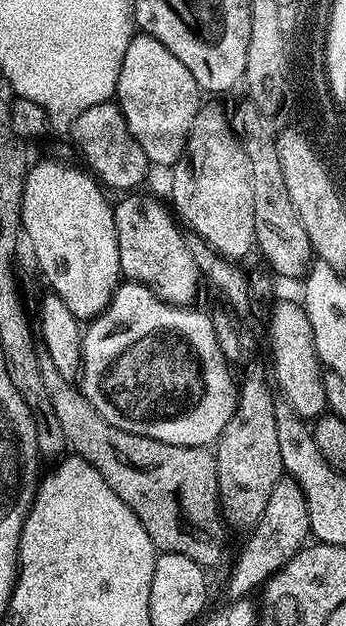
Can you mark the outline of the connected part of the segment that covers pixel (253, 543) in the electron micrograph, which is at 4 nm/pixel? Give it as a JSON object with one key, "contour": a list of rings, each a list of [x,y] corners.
{"contour":[[[284,477],[275,485],[260,521],[253,524],[251,531],[254,532],[251,533],[250,540],[239,551],[234,561],[234,568],[226,579],[227,600],[253,596],[255,594],[253,591],[265,585],[295,553],[302,550],[307,542],[310,535],[308,507],[302,490],[294,479]]]}

